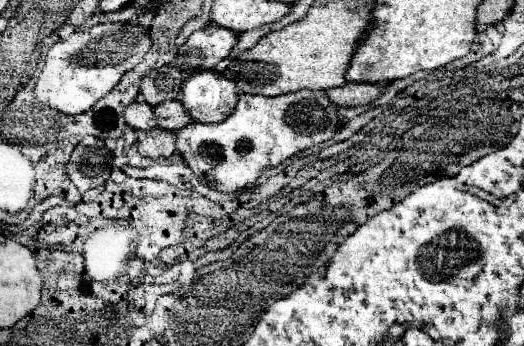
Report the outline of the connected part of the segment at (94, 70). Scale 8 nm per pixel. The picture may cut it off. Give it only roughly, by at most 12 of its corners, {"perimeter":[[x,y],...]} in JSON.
{"perimeter":[[98,24],[50,48],[38,102],[90,110],[142,62],[140,24]]}

